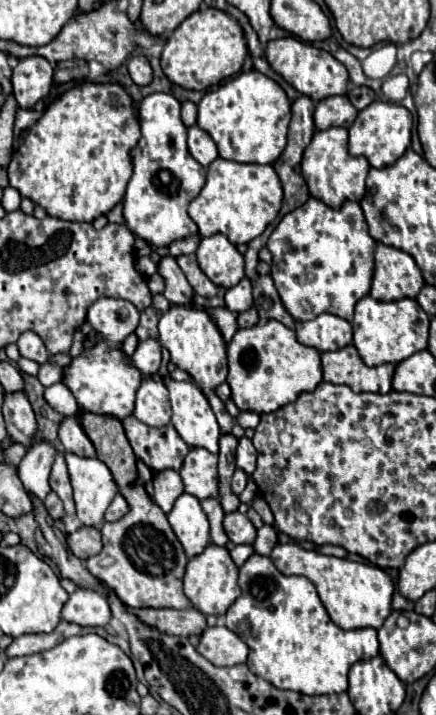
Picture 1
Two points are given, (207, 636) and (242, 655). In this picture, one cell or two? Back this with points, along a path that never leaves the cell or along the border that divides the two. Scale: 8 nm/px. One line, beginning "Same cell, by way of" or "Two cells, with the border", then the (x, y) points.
Same cell, by way of (224, 636)

